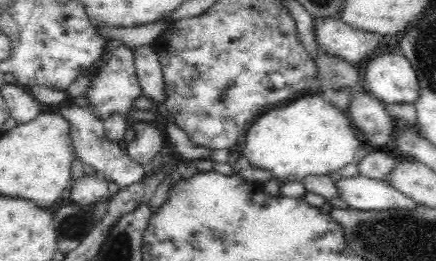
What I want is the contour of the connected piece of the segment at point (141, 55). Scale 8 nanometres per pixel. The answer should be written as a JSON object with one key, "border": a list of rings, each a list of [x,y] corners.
{"border":[[[143,45],[133,51],[135,58],[136,74],[143,95],[147,97],[155,106],[156,103],[165,103],[167,90],[165,90],[165,80],[161,62],[151,45]]]}

